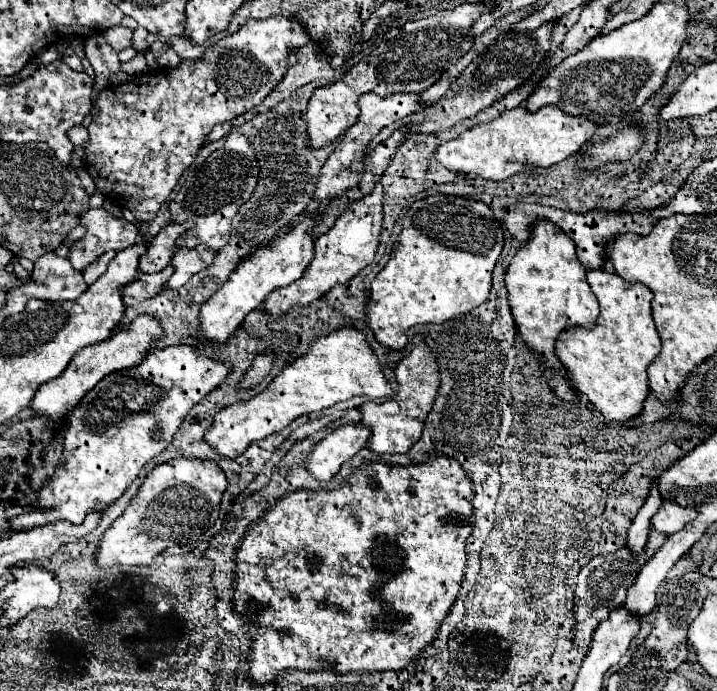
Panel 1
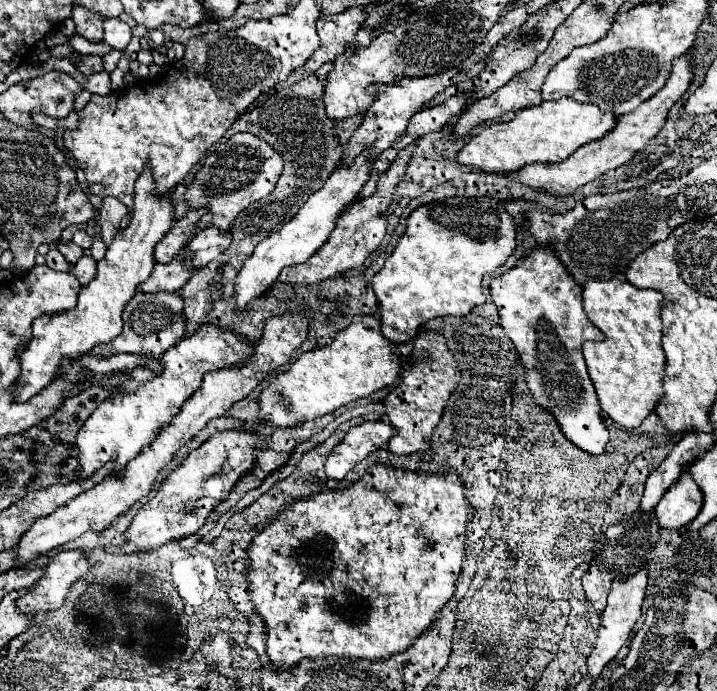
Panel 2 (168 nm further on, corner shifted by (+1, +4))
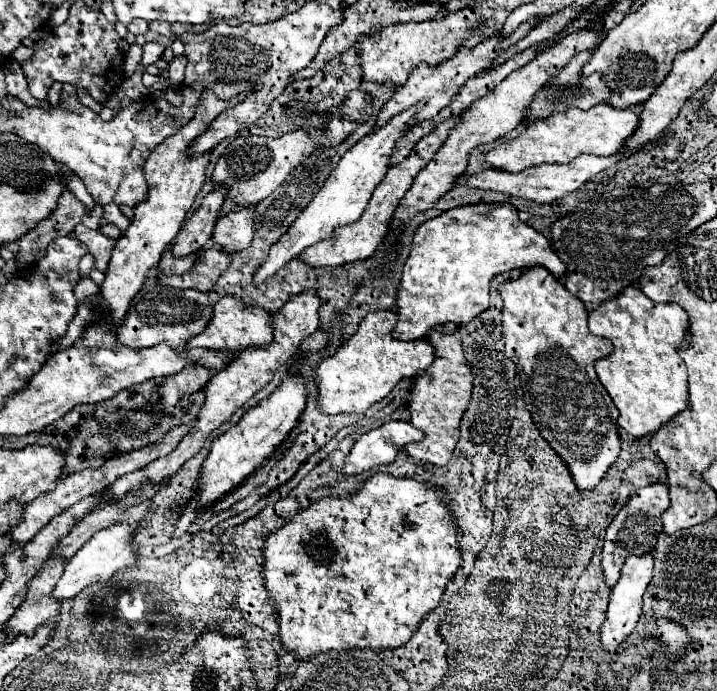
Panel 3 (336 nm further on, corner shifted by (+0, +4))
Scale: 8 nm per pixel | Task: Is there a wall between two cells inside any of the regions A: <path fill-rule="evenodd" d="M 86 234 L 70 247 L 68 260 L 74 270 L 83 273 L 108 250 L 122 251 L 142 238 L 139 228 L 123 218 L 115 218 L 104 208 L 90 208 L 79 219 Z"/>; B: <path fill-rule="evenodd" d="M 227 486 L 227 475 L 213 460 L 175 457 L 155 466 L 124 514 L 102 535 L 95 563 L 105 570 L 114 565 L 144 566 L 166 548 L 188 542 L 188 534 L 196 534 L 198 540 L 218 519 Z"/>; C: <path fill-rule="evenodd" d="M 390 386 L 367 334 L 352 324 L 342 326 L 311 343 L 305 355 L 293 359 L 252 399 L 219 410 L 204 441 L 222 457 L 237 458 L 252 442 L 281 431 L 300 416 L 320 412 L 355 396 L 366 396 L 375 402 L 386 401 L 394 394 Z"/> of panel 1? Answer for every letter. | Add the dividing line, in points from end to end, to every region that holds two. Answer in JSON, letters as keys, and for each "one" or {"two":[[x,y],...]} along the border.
{"A":"one","B":"one","C":"one"}

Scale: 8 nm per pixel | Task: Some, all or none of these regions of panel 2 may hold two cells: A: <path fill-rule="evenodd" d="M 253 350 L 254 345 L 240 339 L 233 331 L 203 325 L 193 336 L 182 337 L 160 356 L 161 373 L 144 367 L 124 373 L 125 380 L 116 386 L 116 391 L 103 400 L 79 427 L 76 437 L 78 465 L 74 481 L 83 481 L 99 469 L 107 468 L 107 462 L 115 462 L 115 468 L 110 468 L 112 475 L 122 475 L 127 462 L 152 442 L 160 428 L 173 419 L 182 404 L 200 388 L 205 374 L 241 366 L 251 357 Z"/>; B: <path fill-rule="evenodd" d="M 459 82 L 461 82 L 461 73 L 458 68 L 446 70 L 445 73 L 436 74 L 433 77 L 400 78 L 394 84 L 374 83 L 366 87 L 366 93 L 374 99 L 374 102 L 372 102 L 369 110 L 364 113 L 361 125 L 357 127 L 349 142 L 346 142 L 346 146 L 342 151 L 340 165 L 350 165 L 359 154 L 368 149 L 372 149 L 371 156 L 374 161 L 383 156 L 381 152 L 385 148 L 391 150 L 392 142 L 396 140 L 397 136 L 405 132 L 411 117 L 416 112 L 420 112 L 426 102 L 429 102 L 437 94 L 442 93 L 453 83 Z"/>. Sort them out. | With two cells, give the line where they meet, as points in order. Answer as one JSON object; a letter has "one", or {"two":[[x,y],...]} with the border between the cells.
{"A":"one","B":"one"}

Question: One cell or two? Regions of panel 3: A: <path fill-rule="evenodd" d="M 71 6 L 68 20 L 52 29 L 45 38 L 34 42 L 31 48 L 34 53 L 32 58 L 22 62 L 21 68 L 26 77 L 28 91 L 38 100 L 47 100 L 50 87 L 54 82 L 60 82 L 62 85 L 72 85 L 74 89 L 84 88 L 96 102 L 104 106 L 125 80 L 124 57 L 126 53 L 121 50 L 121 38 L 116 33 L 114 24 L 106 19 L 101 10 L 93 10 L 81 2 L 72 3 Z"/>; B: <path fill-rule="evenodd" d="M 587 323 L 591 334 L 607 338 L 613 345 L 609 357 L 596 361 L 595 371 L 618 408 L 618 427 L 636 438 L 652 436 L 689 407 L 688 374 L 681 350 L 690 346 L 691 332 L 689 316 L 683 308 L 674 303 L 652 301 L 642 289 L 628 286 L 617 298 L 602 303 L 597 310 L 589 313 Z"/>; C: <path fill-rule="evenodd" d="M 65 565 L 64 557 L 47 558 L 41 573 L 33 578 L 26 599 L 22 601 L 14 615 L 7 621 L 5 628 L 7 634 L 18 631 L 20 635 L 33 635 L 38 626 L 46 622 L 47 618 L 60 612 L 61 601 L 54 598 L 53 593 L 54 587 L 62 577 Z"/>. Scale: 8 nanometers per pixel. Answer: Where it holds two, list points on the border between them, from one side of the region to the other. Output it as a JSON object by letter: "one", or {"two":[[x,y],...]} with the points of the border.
{"A":"one","B":"one","C":"one"}

